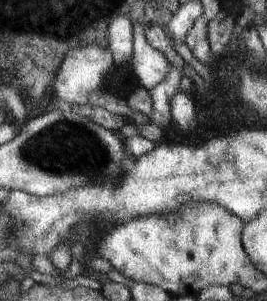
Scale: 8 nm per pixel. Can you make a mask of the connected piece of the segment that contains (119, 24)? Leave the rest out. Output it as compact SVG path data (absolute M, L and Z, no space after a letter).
M126 16L115 17L108 25L108 49L112 51L114 65L128 64L133 54L133 23Z

